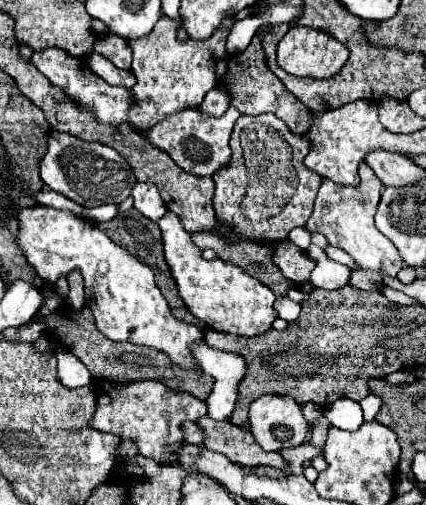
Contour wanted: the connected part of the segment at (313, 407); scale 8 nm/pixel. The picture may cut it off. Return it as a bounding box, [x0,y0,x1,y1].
[302,403,322,423]

